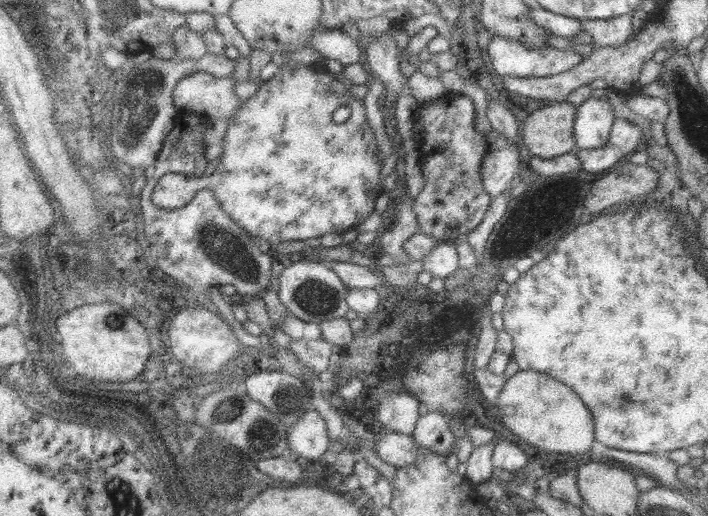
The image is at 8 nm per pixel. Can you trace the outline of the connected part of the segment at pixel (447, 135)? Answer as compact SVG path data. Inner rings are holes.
M445 94L428 106L419 106L415 121L421 132L418 152L421 154L419 167L424 178L424 188L413 201L413 209L418 219L420 232L431 236L438 242L450 239L463 239L482 222L492 198L483 190L481 165L490 151L484 134L475 130L475 106L472 99L465 94Z

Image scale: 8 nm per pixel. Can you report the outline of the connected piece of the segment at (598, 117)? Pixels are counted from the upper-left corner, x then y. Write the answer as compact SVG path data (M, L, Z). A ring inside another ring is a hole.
M590 97L576 107L573 136L576 149L594 150L607 144L614 116L614 108L606 98Z

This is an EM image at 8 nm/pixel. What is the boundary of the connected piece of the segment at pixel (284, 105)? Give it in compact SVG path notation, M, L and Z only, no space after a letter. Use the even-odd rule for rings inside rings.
M291 58L279 68L274 77L260 81L260 91L256 91L256 95L240 104L236 115L227 124L220 157L208 161L204 174L194 180L198 184L196 190L210 190L220 208L250 237L266 240L272 246L334 232L341 234L349 227L356 228L373 213L375 199L382 193L378 189L376 195L372 194L382 178L382 163L375 134L365 115L363 99L352 97L350 89L320 63L302 65ZM340 106L346 106L352 114L350 120L336 124L332 114Z

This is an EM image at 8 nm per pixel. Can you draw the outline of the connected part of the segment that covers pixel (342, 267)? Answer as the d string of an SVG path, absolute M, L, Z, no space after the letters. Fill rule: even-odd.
M330 262L328 264L340 281L349 289L390 288L381 275L375 274L369 267L351 262Z

